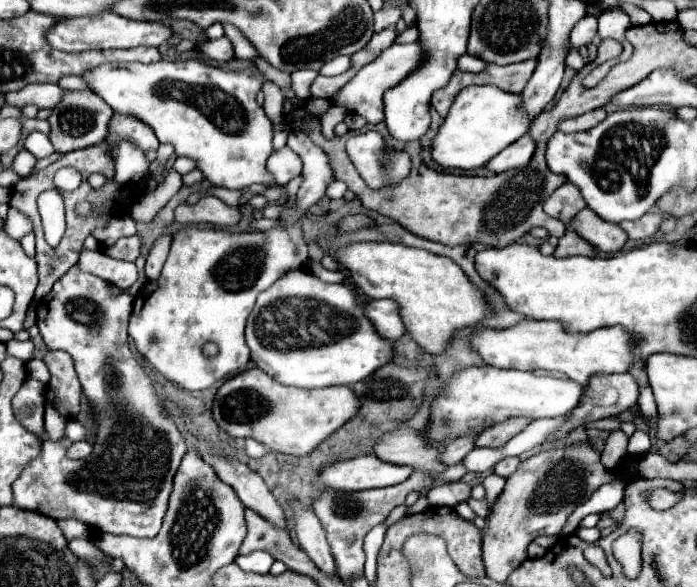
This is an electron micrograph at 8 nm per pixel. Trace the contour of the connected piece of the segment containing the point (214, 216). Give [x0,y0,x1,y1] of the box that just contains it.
[178,197,240,227]

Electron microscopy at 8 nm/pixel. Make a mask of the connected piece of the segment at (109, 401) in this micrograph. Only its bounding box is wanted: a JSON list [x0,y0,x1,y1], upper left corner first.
[12,265,188,537]

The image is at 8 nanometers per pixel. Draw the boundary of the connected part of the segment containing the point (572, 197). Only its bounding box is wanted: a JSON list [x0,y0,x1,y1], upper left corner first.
[543,181,586,223]

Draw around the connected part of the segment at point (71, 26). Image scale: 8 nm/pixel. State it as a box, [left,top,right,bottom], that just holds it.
[48,13,174,53]

